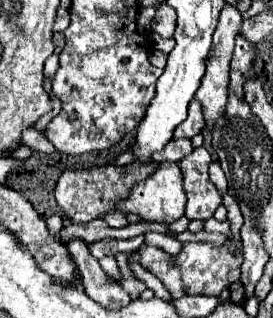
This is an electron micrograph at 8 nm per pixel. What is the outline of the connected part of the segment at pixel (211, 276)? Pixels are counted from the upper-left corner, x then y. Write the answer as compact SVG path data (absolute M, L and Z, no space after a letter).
M142 244L138 248L140 252L140 264L146 266L156 278L162 280L164 288L172 294L174 300L190 294L208 294L208 296L218 296L226 286L236 282L240 278L240 264L242 264L242 254L234 256L228 250L228 244L222 248L214 248L210 244L184 244L182 252L178 256L170 256L160 248Z

